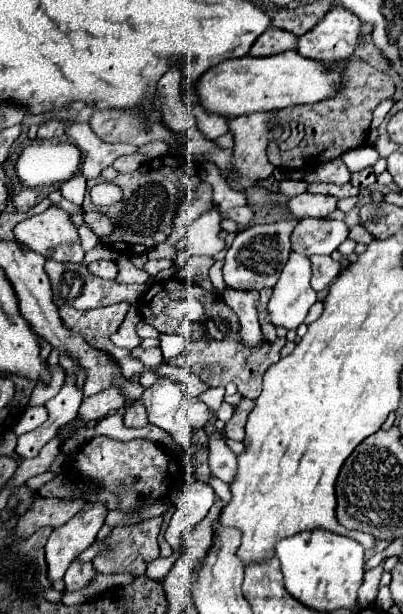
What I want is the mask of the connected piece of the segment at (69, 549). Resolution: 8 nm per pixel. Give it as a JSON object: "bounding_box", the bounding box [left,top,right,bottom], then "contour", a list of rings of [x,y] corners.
{"bounding_box":[46,502,106,582],"contour":[[[90,502],[64,526],[52,530],[46,544],[46,564],[50,582],[60,580],[68,570],[70,562],[78,558],[78,554],[84,552],[96,540],[96,534],[104,524],[106,514],[106,504]]]}

